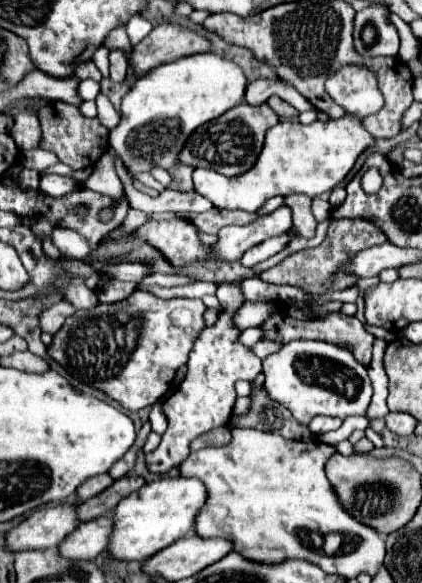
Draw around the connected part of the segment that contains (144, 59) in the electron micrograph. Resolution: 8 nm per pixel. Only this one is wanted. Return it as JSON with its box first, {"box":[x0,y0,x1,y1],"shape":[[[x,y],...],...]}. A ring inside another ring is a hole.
{"box":[129,24,209,80],"shape":[[[161,24],[153,28],[153,32],[137,46],[133,46],[129,64],[137,80],[161,64],[201,52],[209,52],[209,42],[205,38],[195,32],[187,32],[187,28],[177,28],[175,24]]]}

